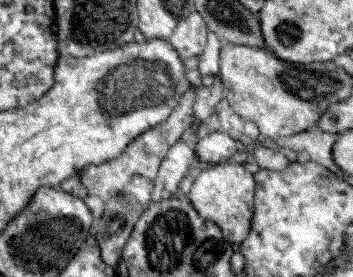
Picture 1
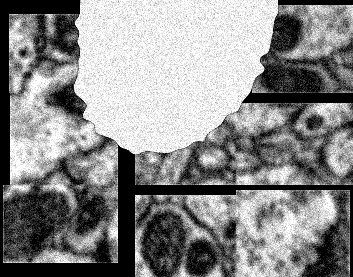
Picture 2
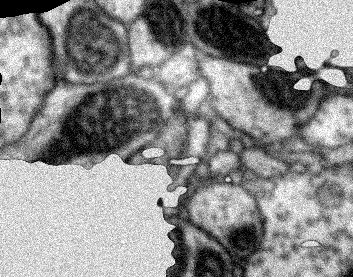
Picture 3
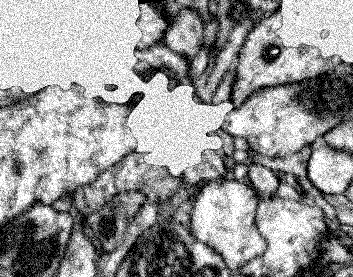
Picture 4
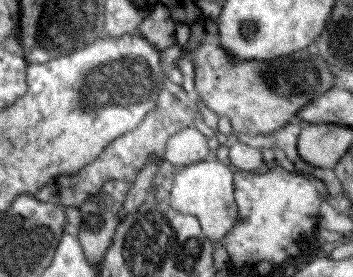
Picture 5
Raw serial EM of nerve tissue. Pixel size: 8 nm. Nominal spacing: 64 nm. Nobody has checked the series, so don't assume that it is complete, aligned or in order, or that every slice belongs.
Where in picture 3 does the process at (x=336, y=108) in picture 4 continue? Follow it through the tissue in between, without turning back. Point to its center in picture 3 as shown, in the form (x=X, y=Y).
(x=268, y=106)

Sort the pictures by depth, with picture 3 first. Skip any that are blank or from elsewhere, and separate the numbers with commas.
3, 2, 1, 5, 4

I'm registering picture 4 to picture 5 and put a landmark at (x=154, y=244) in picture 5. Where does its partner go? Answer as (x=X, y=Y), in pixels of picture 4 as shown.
(x=164, y=263)

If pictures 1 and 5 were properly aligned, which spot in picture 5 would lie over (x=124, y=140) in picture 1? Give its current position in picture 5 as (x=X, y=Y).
(x=96, y=143)

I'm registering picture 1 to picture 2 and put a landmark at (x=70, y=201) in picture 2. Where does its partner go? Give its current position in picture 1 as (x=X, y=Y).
(x=88, y=219)

